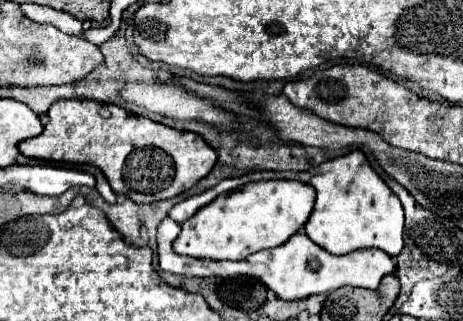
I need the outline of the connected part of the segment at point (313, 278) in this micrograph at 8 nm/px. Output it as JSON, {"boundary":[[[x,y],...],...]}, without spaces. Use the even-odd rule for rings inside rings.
{"boundary":[[[169,217],[163,219],[159,229],[157,229],[159,265],[163,271],[173,273],[173,275],[183,275],[183,277],[239,277],[239,275],[249,275],[249,277],[259,279],[263,285],[267,285],[283,301],[305,299],[309,295],[335,291],[343,285],[377,289],[381,279],[395,271],[393,257],[383,253],[381,249],[359,249],[359,251],[351,251],[347,255],[331,255],[329,251],[315,245],[303,231],[295,233],[283,245],[257,251],[243,261],[211,261],[211,259],[183,257],[183,255],[177,255],[173,251],[173,241],[177,239],[179,231],[181,231],[181,225]]]}

